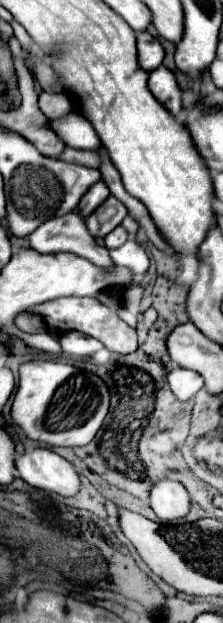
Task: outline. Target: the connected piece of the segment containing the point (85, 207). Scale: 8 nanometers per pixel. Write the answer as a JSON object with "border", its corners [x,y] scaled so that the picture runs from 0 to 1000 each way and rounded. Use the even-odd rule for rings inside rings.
{"border":[[[457,289],[430,292],[430,295],[368,315],[368,321],[359,321],[359,327],[350,327],[350,343],[359,343],[368,350],[395,350],[484,315],[493,315],[493,308],[484,308],[475,295],[466,295]]]}

